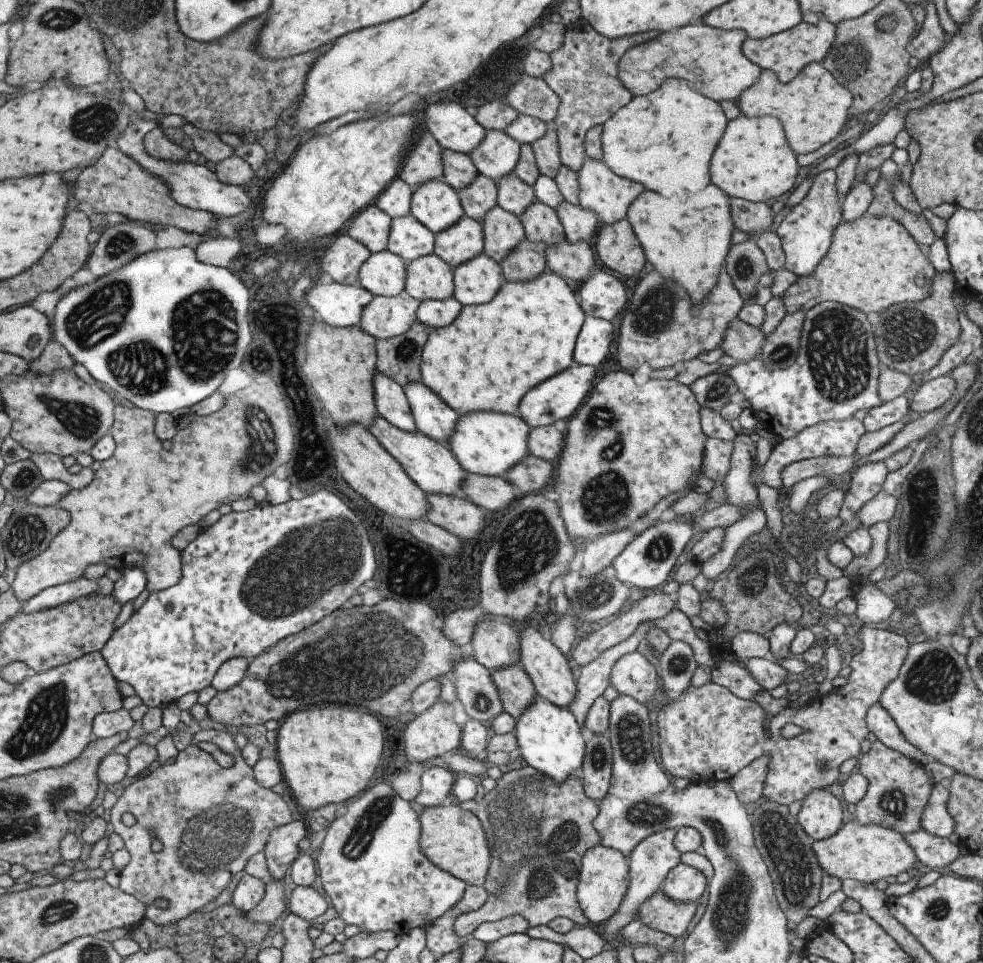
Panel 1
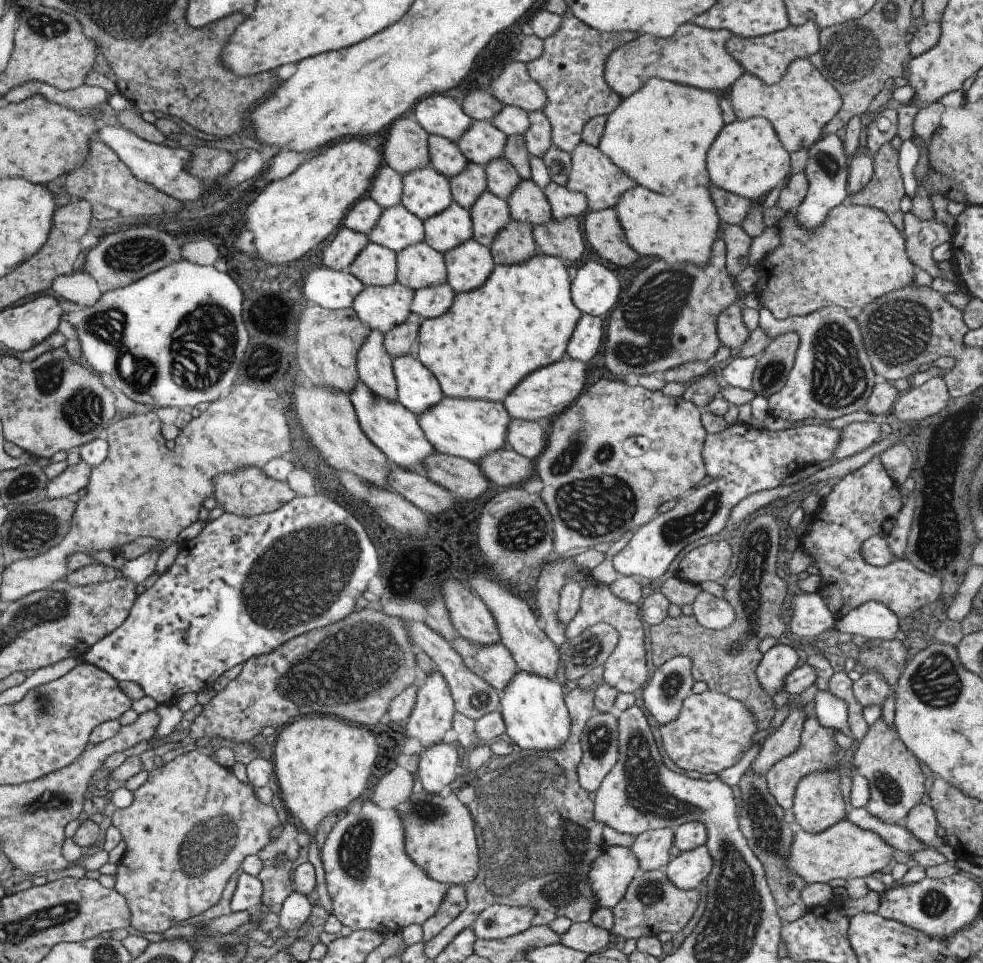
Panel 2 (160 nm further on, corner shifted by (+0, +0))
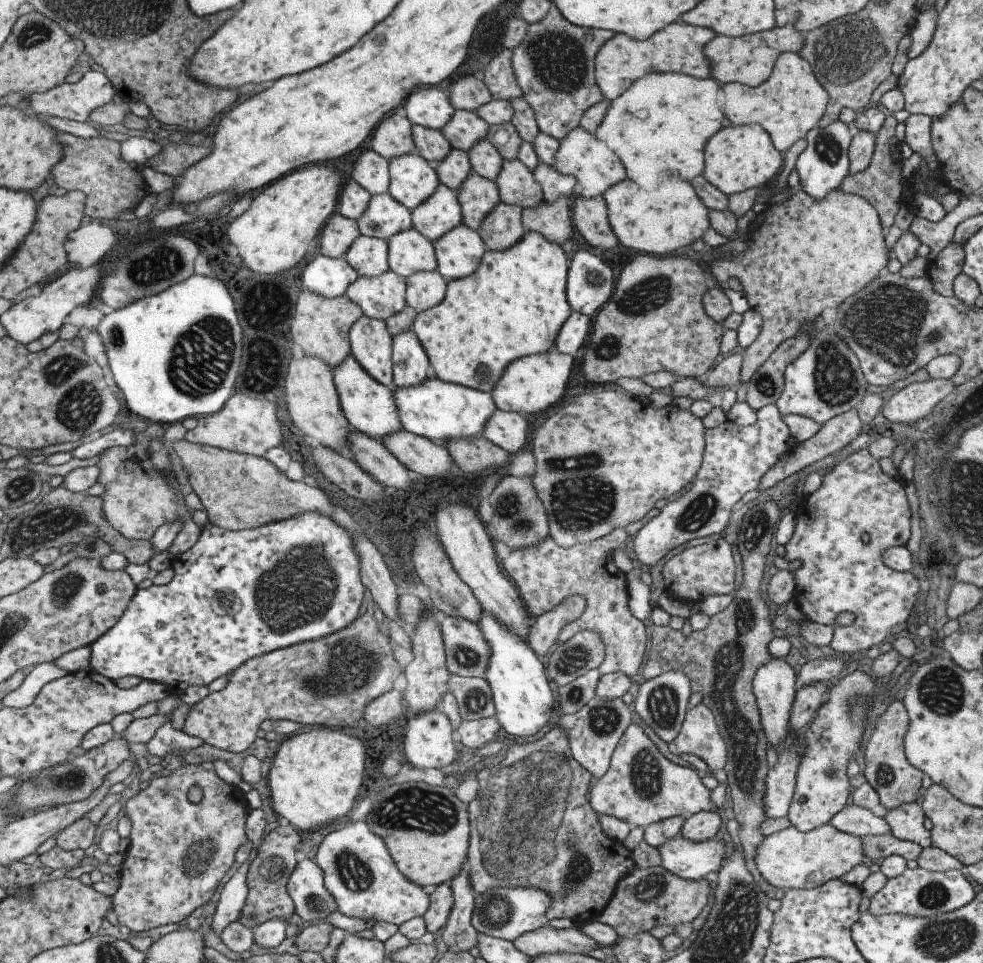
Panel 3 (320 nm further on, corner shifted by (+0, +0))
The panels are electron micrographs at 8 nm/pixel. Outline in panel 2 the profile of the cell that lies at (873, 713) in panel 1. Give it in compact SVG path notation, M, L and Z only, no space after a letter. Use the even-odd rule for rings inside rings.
M860 671L852 684L853 696L862 707L873 703L882 706L884 698L892 692L883 675L877 671Z

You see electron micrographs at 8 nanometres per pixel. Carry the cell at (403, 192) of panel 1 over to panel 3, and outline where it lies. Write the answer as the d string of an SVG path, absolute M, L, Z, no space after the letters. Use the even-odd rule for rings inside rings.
M371 149L356 157L350 173L350 178L370 195L387 192L388 176L388 162Z

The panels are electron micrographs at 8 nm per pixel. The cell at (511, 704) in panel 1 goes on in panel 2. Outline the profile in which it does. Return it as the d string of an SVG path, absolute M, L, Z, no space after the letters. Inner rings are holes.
M457 635L450 646L459 654L463 664L472 669L477 676L481 676L499 693L518 671L513 658L500 643L479 646Z

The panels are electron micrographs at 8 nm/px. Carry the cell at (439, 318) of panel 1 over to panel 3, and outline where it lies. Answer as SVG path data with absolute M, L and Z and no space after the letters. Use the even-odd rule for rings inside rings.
M435 270L417 271L404 278L405 305L418 313L435 306L445 294L446 280Z

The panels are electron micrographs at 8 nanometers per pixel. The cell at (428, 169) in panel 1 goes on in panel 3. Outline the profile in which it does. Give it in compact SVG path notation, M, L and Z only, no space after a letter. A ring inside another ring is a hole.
M388 114L372 130L369 148L386 161L394 156L414 152L411 123L401 114Z

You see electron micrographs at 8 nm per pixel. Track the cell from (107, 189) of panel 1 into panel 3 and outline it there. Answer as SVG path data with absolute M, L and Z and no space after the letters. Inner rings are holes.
M58 134L58 142L65 150L64 157L51 172L55 185L66 191L83 191L88 198L85 212L91 218L116 220L121 210L134 210L143 195L148 193L135 163L121 159L121 143L103 137L85 138L72 134Z

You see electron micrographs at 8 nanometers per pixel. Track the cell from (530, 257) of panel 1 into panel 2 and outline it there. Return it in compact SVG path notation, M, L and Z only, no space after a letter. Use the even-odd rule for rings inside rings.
M511 219L490 244L494 264L520 263L536 252L531 224Z

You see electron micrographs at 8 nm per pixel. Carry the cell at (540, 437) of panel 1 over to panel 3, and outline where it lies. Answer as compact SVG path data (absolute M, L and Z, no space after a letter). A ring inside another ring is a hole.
M495 409L491 416L485 419L480 435L506 453L513 454L524 448L525 430L527 420L518 413Z

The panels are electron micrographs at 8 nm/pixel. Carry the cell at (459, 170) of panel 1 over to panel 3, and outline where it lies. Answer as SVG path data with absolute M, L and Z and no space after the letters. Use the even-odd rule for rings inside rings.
M411 125L410 135L414 144L414 152L428 163L434 164L440 161L451 149L447 139L438 130Z

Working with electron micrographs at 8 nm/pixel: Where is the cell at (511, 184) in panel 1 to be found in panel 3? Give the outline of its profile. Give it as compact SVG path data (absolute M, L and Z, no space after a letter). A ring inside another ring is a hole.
M479 139L466 150L466 155L471 165L471 172L477 173L483 178L494 180L503 159L487 139Z

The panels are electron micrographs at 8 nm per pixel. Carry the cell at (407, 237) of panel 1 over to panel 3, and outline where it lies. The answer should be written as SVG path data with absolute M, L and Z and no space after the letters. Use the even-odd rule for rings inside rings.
M388 192L370 198L363 214L355 220L359 234L386 240L394 232L413 226L410 212Z

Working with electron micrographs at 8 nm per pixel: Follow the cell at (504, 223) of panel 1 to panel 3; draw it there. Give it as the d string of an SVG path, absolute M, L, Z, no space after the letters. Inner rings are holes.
M473 172L458 186L456 197L461 209L462 223L474 231L478 230L481 220L499 202L494 181Z

